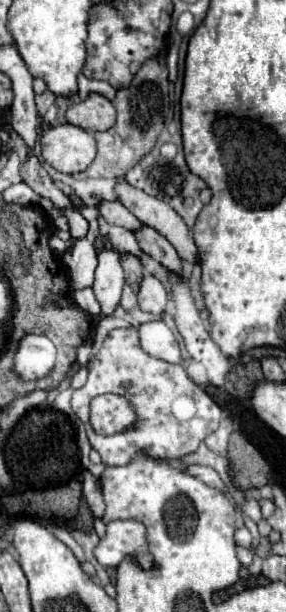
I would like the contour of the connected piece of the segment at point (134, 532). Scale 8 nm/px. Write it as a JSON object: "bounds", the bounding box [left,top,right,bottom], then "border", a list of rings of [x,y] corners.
{"bounds":[95,521,155,569],"border":[[[111,521],[107,525],[107,535],[95,549],[97,561],[103,567],[117,567],[129,555],[133,555],[141,569],[151,569],[155,565],[147,551],[145,525],[137,521]]]}

